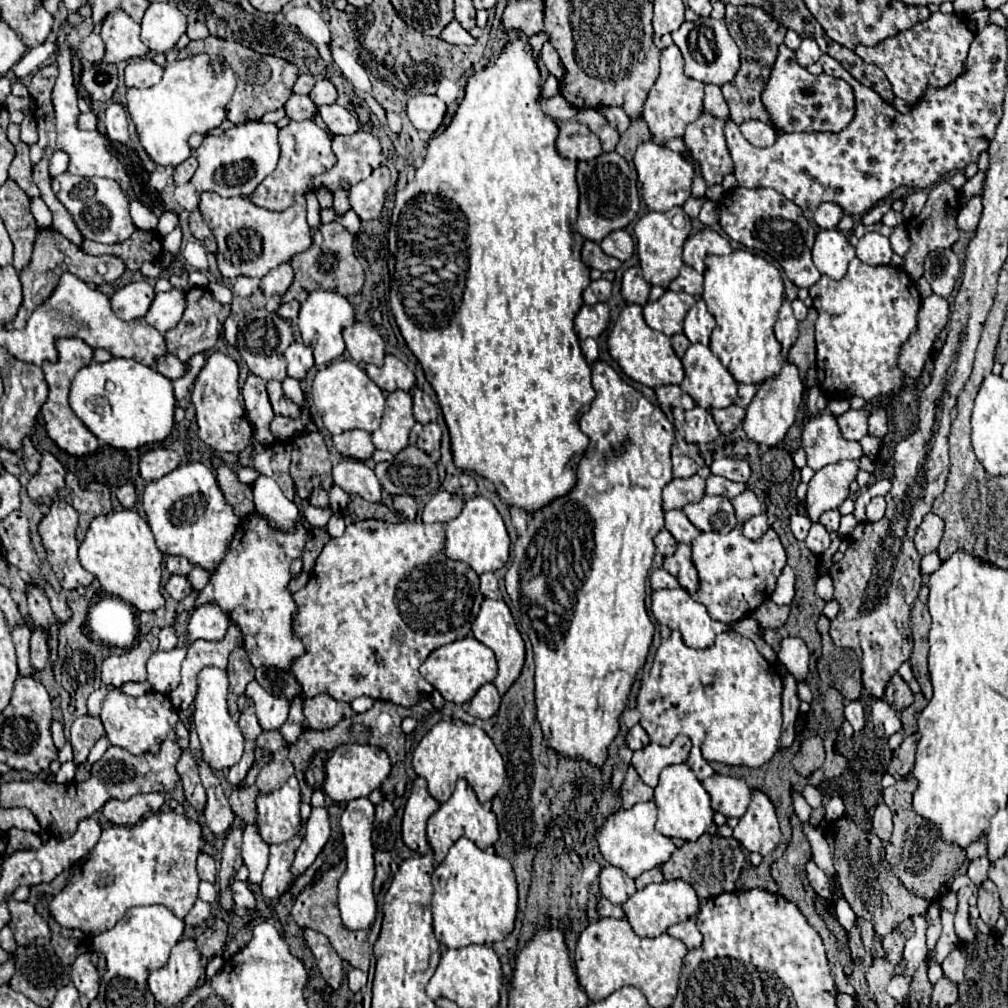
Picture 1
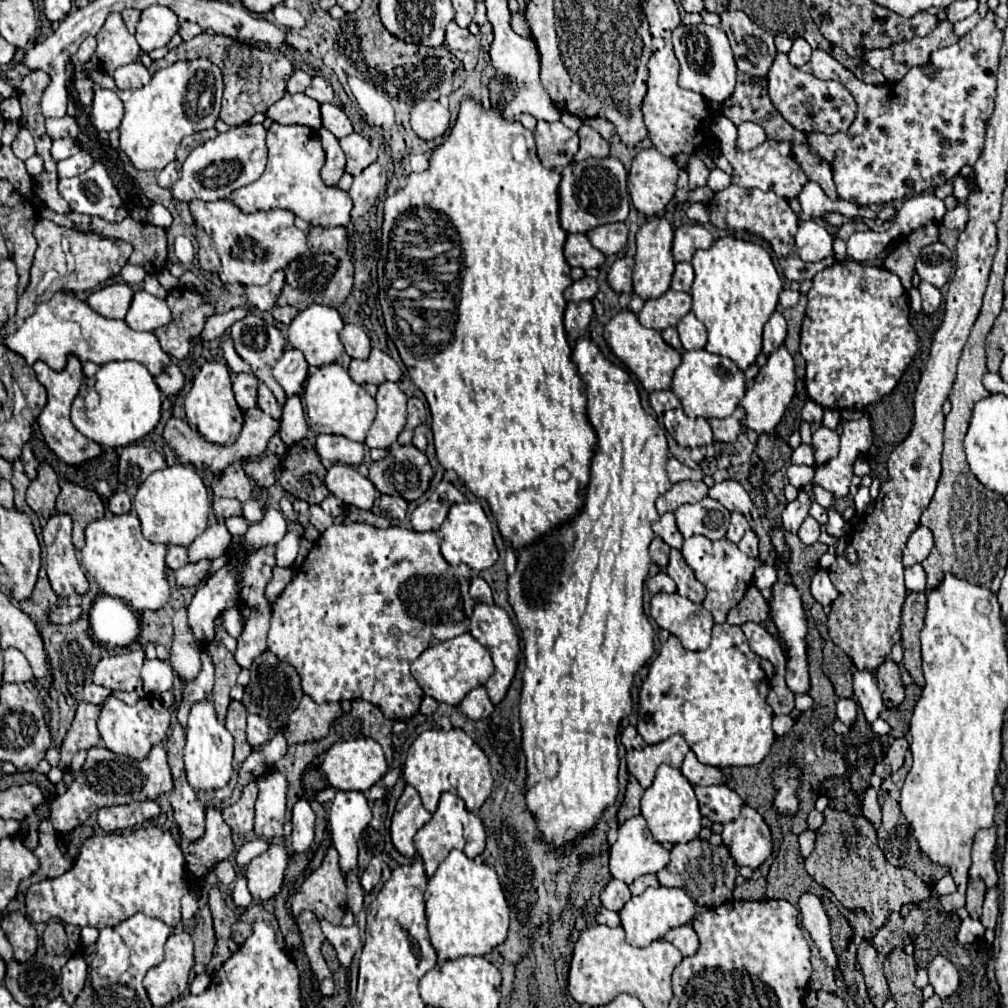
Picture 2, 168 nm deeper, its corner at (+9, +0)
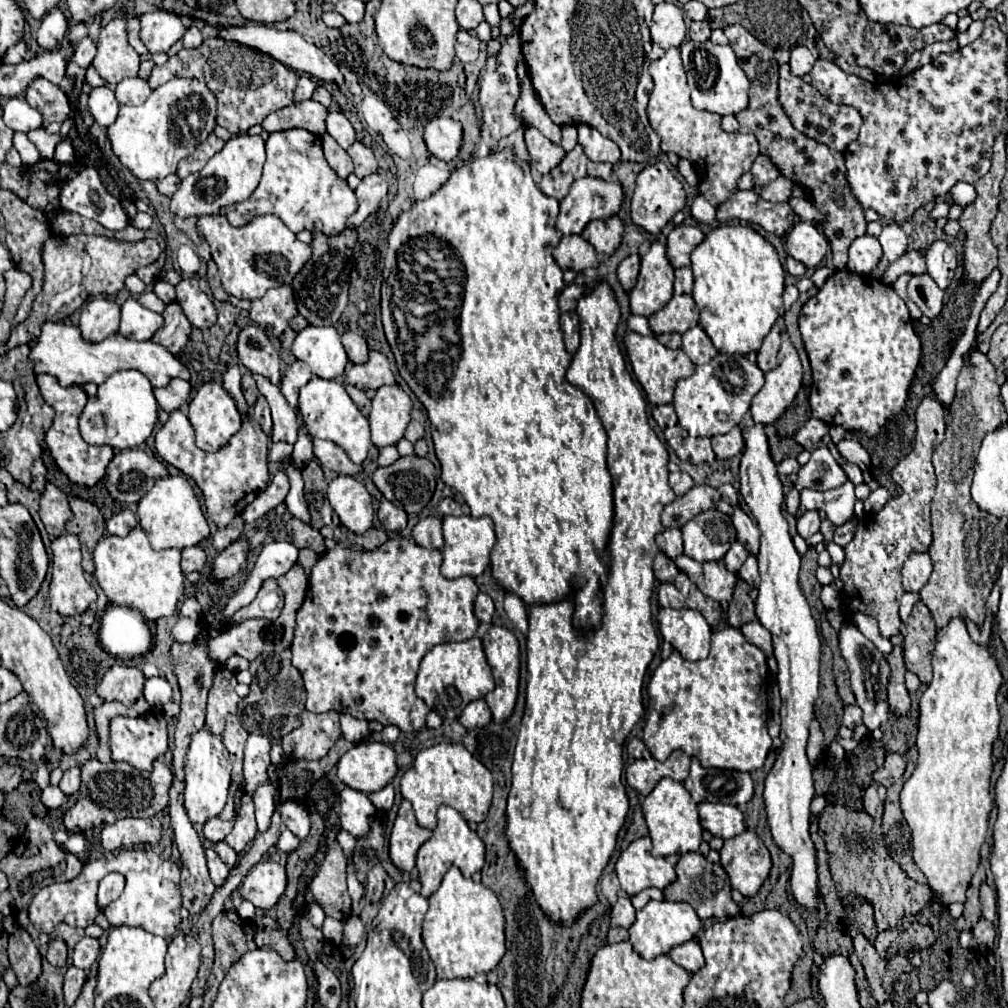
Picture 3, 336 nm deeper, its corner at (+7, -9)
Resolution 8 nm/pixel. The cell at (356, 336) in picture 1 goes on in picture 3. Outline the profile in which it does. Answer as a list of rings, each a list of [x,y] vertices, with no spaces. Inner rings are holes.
[[[344,331],[342,333],[342,345],[348,353],[348,359],[352,363],[364,363],[368,361],[368,345],[364,341],[364,337],[352,333],[352,331]]]

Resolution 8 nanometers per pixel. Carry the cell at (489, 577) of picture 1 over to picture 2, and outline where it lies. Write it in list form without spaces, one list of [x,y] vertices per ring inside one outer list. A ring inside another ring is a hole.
[[[476,576],[472,580],[472,586],[470,586],[470,594],[474,598],[474,602],[484,602],[484,604],[492,604],[492,590],[488,586],[488,582],[480,576]]]

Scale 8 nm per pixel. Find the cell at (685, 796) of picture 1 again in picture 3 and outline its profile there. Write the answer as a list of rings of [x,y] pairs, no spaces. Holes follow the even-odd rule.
[[[662,779],[652,793],[644,799],[642,811],[646,817],[646,825],[652,839],[652,855],[654,857],[668,857],[668,855],[682,855],[688,851],[698,851],[702,843],[702,827],[698,819],[696,801],[692,801],[690,793],[684,789],[682,783],[672,779]]]

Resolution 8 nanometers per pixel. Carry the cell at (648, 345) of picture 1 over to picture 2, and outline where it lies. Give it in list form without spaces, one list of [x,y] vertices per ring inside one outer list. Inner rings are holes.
[[[622,310],[618,312],[604,328],[604,340],[608,342],[612,354],[640,380],[640,384],[648,390],[668,390],[672,384],[672,374],[674,370],[680,366],[680,354],[670,348],[660,332],[656,330],[648,330],[638,322],[638,316],[630,310]]]

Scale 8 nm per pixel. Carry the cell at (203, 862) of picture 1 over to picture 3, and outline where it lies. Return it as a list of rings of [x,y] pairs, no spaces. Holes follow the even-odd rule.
[[[224,841],[216,843],[216,845],[214,845],[214,849],[216,849],[216,853],[220,855],[220,859],[226,863],[226,867],[228,867],[228,869],[232,869],[232,867],[236,865],[238,855],[236,855],[236,851],[234,851],[234,849],[230,849]]]

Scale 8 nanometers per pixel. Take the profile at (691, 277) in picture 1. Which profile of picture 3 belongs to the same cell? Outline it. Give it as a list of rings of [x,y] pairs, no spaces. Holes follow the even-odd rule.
[[[680,267],[676,269],[676,279],[674,279],[674,295],[684,295],[692,293],[692,269],[690,267]]]

